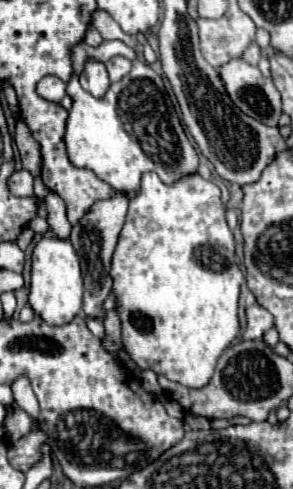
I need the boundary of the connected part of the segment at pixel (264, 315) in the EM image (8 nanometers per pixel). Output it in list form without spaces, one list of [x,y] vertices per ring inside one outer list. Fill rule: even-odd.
[[[258,303],[248,307],[246,315],[248,315],[248,325],[244,331],[244,339],[262,339],[264,331],[274,327],[274,317],[270,315],[268,309],[264,309]]]

